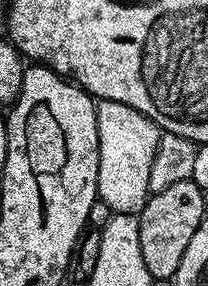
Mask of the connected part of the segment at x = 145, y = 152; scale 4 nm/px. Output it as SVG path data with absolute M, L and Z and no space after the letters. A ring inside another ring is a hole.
M99 101L97 115L97 139L99 140L99 166L97 167L97 197L112 213L139 214L152 191L149 173L157 155L161 130L141 111L116 101Z

